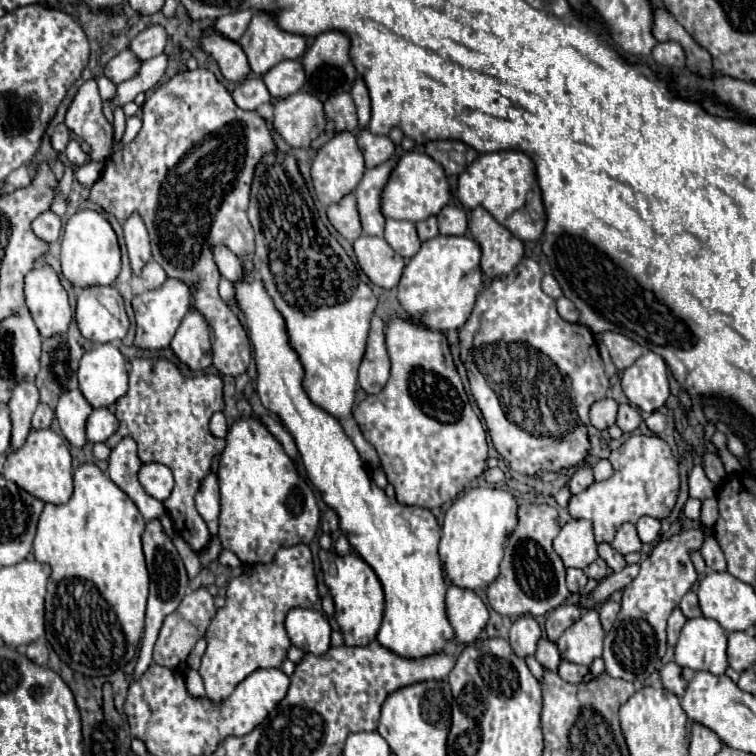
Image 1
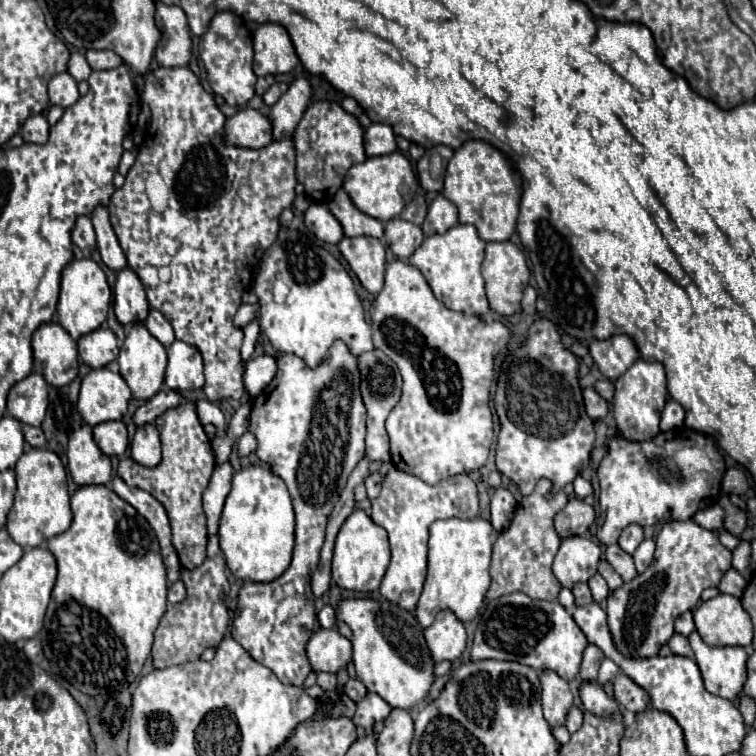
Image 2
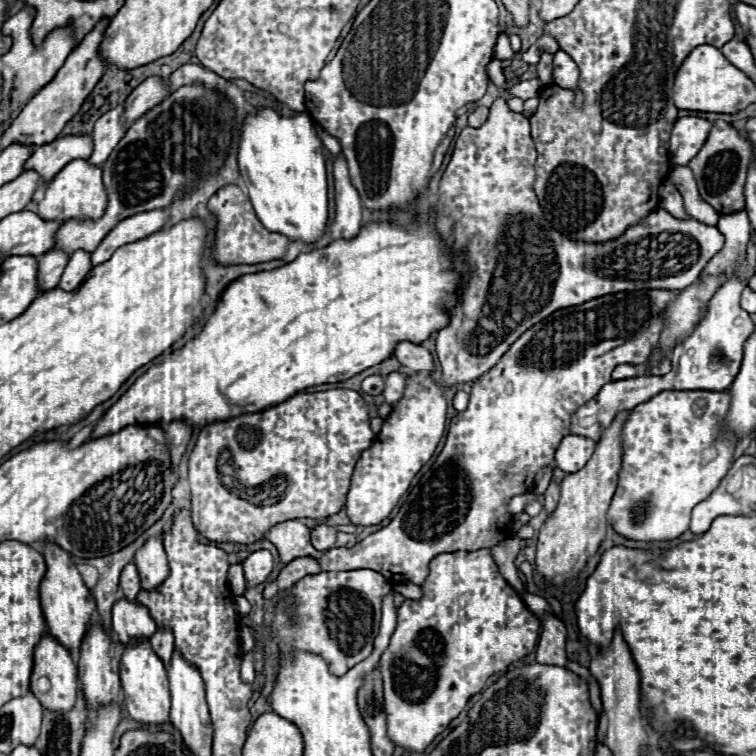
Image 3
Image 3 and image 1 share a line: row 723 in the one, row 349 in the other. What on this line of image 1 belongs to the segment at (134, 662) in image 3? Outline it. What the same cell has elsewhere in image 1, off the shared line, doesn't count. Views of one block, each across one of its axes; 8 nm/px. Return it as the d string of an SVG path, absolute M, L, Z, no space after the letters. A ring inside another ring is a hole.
M168 278L156 290L148 290L144 294L134 296L134 300L132 300L132 308L134 308L134 314L136 314L134 346L142 348L142 350L164 350L164 348L168 348L176 328L180 326L184 314L188 312L188 304L190 304L188 284L174 280L174 278Z

